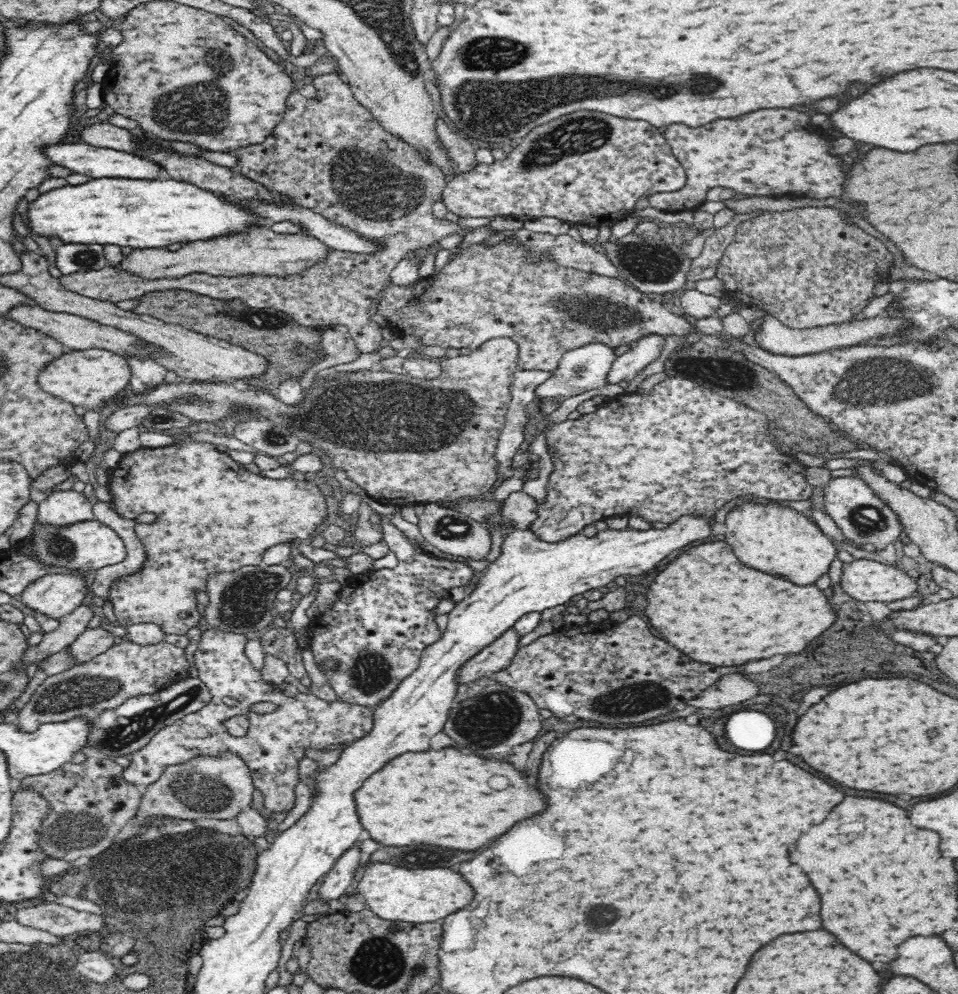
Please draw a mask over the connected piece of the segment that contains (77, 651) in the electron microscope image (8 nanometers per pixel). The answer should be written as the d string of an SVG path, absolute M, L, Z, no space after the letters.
M102 627L87 628L72 644L67 646L75 664L84 664L114 646L114 635Z

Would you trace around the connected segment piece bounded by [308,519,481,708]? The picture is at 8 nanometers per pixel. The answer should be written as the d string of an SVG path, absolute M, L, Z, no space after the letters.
M391 519L381 525L381 531L383 539L398 558L397 566L392 569L371 569L352 575L345 585L341 585L338 596L327 611L309 622L308 648L312 651L319 670L326 660L337 662L335 669L323 670L328 684L336 692L337 699L372 708L374 704L387 700L396 691L401 680L419 667L423 650L429 644L440 640L442 633L434 619L440 611L442 600L449 596L449 590L455 586L464 587L474 575L481 576L480 572L474 572L463 562L440 560L418 549L408 541L402 531L392 525Z

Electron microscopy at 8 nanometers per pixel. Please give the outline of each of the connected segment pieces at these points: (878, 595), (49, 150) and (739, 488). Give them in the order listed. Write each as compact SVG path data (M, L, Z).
M854 559L843 564L841 587L860 602L894 602L916 594L916 580L894 566L876 560Z
M60 143L48 145L43 148L43 153L58 166L64 166L76 174L92 176L92 178L133 178L155 179L162 167L151 160L120 150L112 150L90 146L86 143Z
M678 375L667 377L667 379L658 382L645 396L636 392L624 392L614 398L607 398L596 409L596 412L583 414L576 420L567 419L552 425L545 432L545 437L546 446L554 464L554 470L550 474L548 484L546 484L546 498L544 498L544 502L537 504L538 516L529 526L529 531L544 542L566 540L568 536L581 534L584 526L594 525L597 520L605 520L611 516L640 516L640 518L644 518L649 523L664 522L664 524L668 525L676 522L682 516L688 516L688 514L693 514L694 516L699 514L699 516L713 518L716 511L720 510L724 504L728 504L730 500L734 500L738 496L748 494L766 498L766 500L789 500L798 506L809 502L812 497L813 486L806 481L806 467L798 459L794 458L790 452L782 452L778 447L778 443L768 431L768 418L764 413L730 400L724 395L716 394L711 389Z

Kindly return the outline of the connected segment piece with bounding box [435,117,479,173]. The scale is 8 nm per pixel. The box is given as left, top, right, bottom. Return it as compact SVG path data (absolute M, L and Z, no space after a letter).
M440 117L436 119L435 131L443 146L447 147L459 173L468 172L479 163L475 157L474 146L470 141L454 133Z

